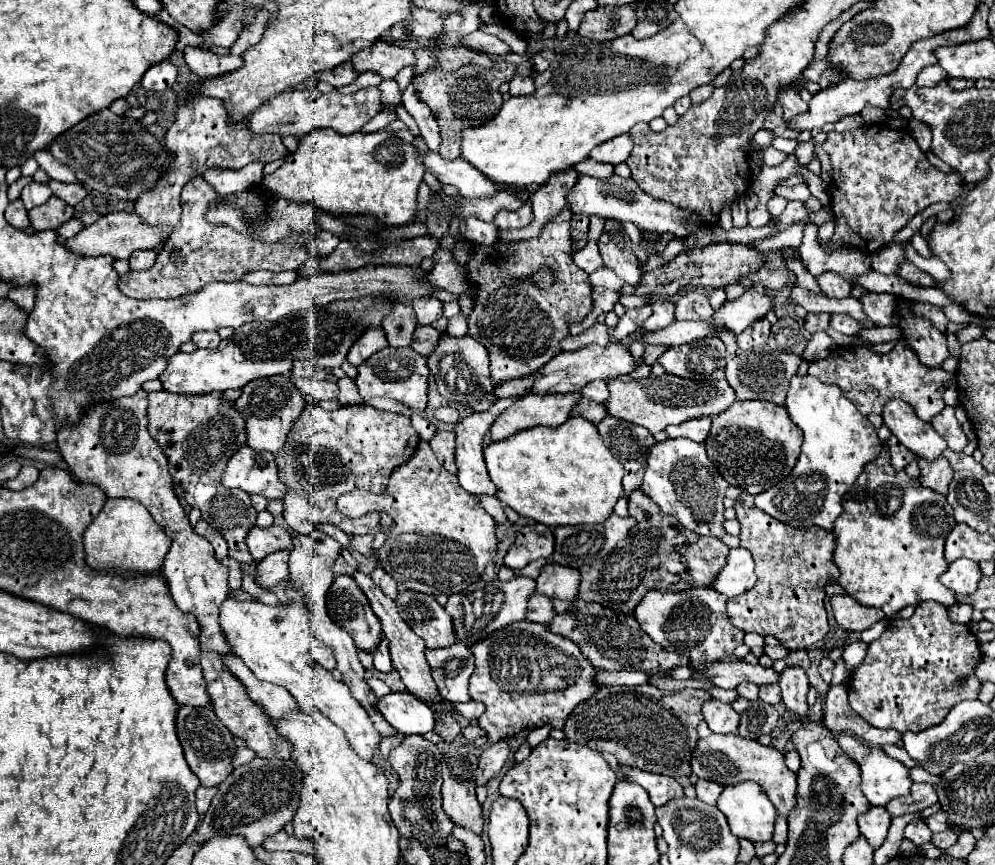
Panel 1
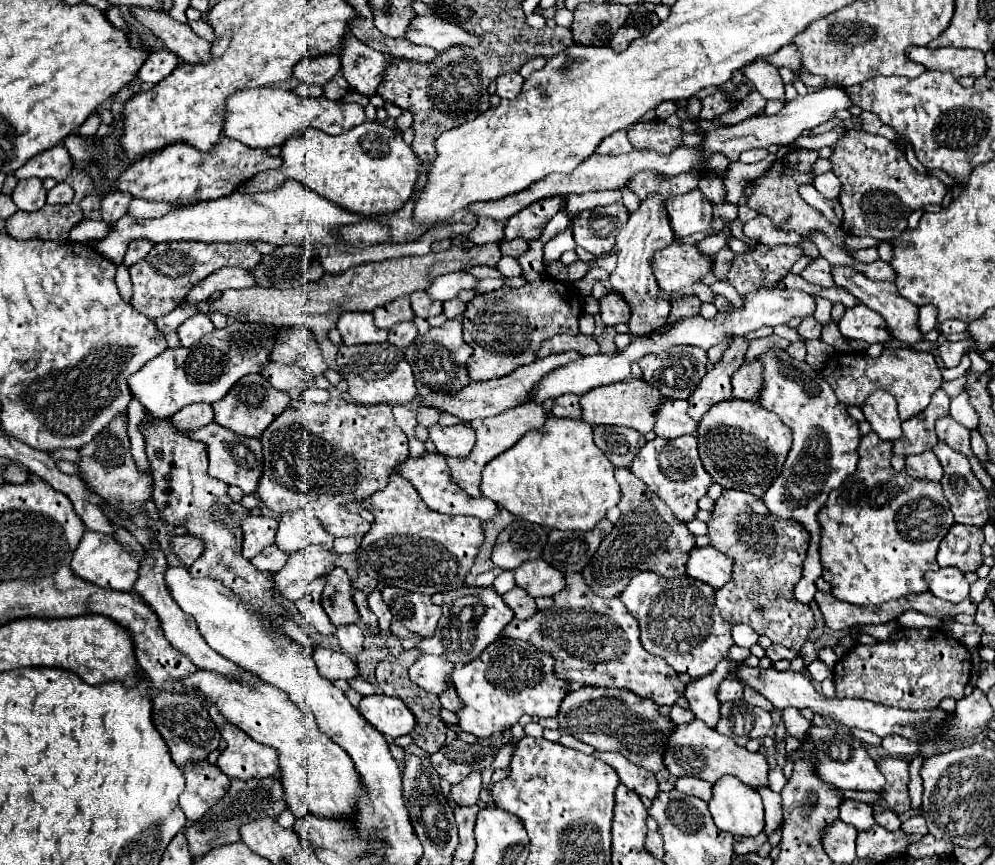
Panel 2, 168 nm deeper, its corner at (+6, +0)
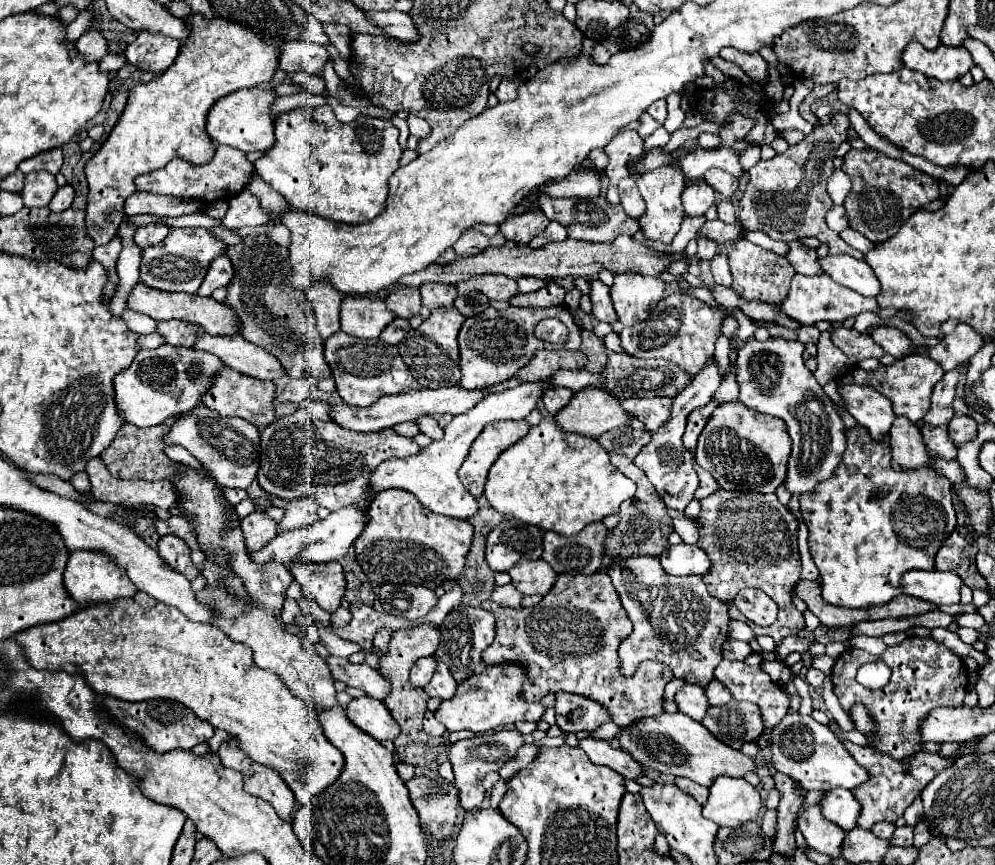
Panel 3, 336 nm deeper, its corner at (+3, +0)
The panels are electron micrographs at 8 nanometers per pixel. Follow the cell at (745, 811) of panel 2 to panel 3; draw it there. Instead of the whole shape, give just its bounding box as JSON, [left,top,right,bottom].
[702,776,762,828]

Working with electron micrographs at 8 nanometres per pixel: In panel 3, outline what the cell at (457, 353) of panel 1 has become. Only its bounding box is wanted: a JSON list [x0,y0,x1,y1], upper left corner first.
[398,310,466,388]

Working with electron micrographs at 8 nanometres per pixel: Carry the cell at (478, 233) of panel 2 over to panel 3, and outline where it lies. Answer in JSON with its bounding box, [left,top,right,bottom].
[454,228,490,256]

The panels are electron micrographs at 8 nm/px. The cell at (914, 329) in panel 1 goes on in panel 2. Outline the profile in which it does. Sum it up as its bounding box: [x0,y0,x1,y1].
[831,266,923,344]

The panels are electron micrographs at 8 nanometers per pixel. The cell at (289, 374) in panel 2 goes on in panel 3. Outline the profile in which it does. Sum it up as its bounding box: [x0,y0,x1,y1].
[194,334,286,382]

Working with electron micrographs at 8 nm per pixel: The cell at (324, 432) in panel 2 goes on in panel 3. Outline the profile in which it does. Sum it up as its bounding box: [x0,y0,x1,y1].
[258,400,420,512]

